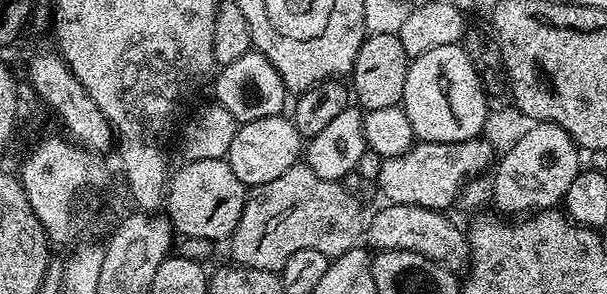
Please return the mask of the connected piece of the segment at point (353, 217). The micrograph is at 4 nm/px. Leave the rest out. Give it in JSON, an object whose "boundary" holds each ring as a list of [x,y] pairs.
{"boundary":[[[300,161],[287,169],[281,177],[275,177],[259,187],[249,188],[244,211],[240,213],[240,221],[233,235],[228,240],[230,251],[234,254],[233,262],[239,267],[251,267],[261,271],[280,273],[284,265],[288,265],[288,257],[292,253],[300,253],[300,249],[316,249],[331,257],[337,257],[355,250],[364,235],[364,217],[358,199],[346,188],[345,182],[336,179],[325,179]]]}

